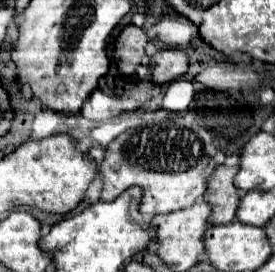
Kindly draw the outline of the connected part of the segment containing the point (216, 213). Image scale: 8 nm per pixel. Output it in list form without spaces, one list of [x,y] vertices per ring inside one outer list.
[[[216,167],[214,173],[206,179],[206,203],[212,205],[210,223],[212,225],[226,225],[234,219],[238,209],[238,189],[234,189],[234,175],[238,173],[238,167]]]

